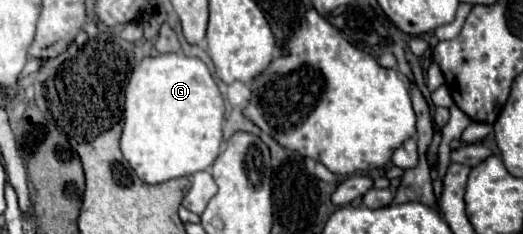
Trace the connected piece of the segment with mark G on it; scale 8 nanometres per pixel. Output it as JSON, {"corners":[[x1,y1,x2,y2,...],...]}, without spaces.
{"corners":[[160,54,138,62,126,86,124,118,122,154,148,184,208,170,220,154,224,100,200,58]]}

